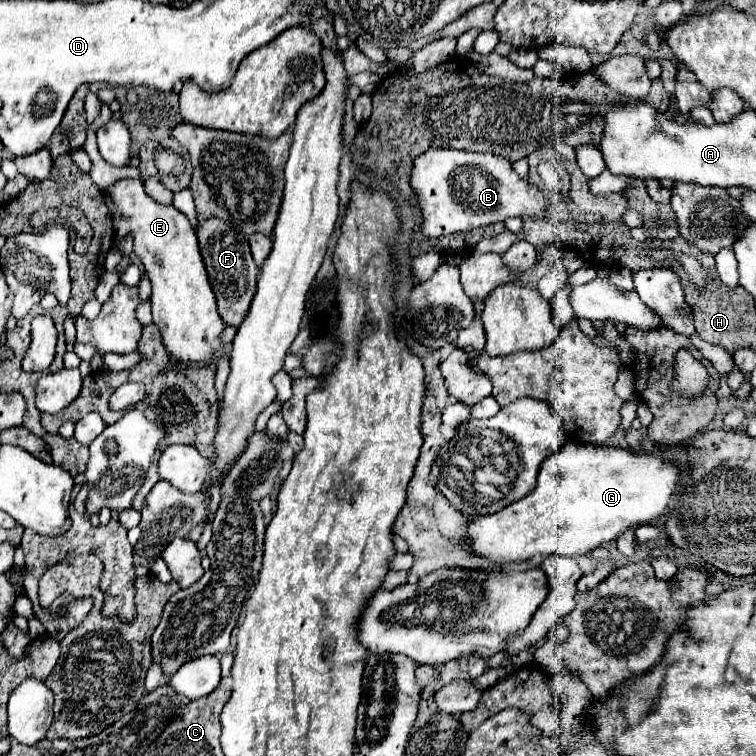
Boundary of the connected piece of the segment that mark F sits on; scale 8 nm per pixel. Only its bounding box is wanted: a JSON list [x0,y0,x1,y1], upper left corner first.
[197,219,257,327]

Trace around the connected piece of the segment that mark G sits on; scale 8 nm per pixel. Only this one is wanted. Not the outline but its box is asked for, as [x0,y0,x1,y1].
[465,441,677,565]

